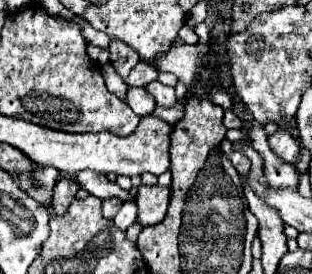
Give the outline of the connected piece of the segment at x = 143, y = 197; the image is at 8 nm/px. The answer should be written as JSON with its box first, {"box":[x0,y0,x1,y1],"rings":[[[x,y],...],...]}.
{"box":[136,185,170,225],"rings":[[[140,185],[138,195],[136,195],[138,221],[142,225],[160,223],[166,217],[168,203],[170,203],[170,187]]]}

